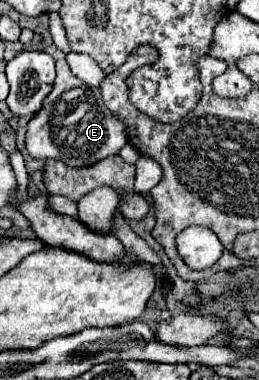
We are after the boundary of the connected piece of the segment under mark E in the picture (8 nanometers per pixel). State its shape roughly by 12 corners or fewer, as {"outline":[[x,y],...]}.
{"outline":[[57,61],[27,129],[35,159],[71,167],[117,155],[125,125]]}

